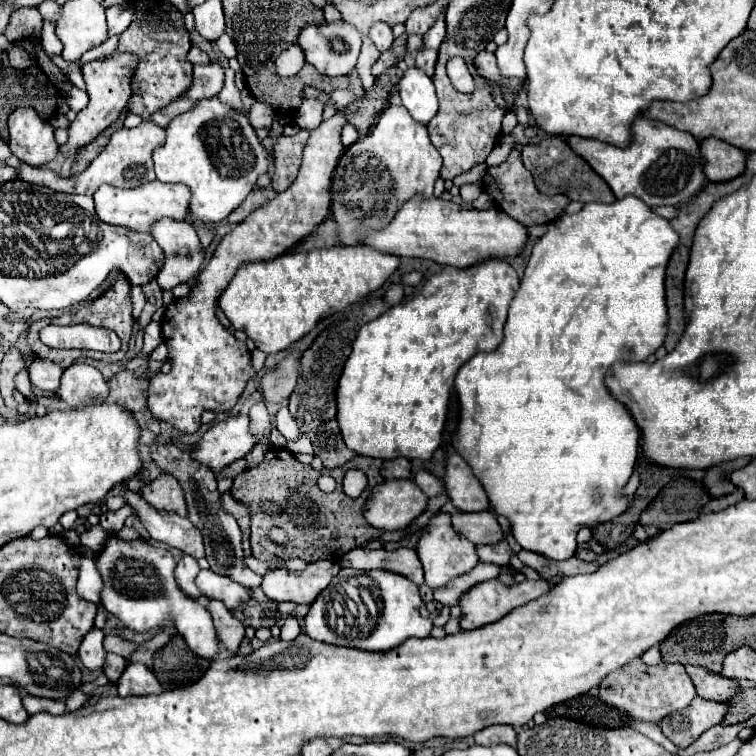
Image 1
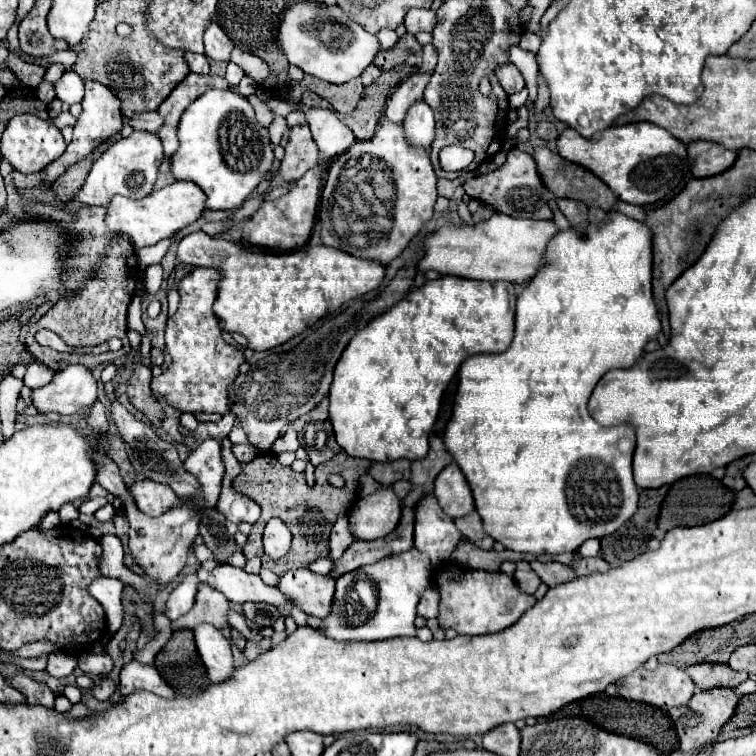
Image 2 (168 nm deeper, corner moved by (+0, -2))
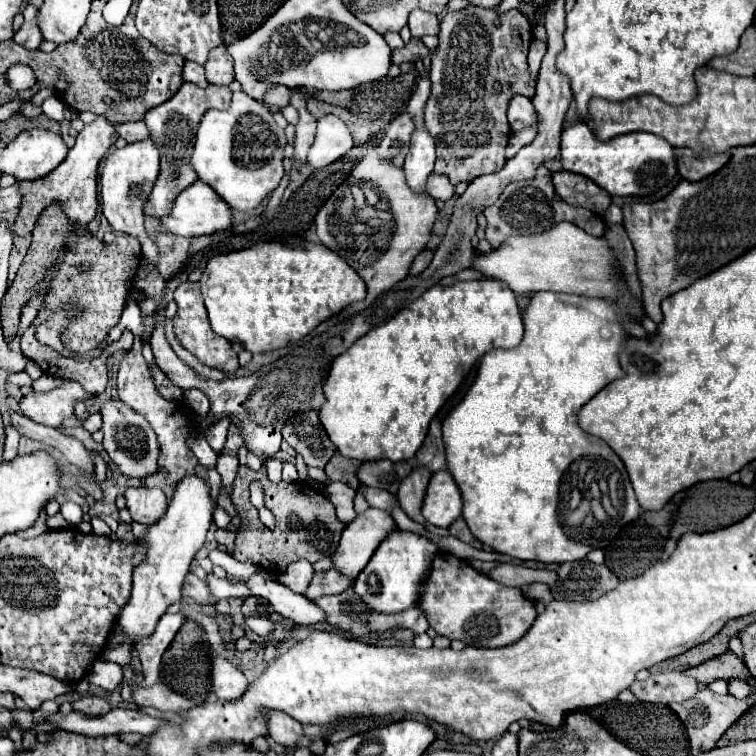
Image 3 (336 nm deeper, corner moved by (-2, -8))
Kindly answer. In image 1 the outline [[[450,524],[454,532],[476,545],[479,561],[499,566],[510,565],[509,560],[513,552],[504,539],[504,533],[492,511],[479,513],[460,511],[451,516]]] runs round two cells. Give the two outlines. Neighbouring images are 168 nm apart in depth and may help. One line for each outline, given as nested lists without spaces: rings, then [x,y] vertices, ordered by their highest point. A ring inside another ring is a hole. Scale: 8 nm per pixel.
[[[492,511],[479,513],[453,514],[450,521],[454,532],[460,534],[472,544],[496,544],[504,539],[504,533]]]
[[[503,539],[496,544],[476,545],[476,554],[479,557],[479,561],[498,564],[499,566],[510,565],[509,560],[513,552],[507,543]]]

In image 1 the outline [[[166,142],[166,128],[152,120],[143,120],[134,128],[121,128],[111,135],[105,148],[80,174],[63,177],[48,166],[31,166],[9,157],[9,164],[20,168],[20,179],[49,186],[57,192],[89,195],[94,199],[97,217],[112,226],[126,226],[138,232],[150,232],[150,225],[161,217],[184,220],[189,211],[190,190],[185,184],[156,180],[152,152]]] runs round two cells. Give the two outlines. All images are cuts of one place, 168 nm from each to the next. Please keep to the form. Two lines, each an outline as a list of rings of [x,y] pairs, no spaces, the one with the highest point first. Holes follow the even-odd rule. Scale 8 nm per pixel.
[[[143,120],[137,127],[123,127],[114,132],[108,143],[106,143],[105,148],[80,174],[63,177],[55,170],[50,170],[48,166],[41,167],[24,164],[15,156],[9,157],[9,164],[20,168],[20,179],[25,179],[26,182],[49,186],[49,188],[57,192],[92,196],[99,186],[103,184],[110,184],[118,188],[134,188],[142,186],[145,182],[156,180],[152,152],[157,147],[162,147],[165,142],[166,128],[160,127],[152,120]]]
[[[153,180],[134,188],[118,188],[110,184],[99,186],[93,193],[97,217],[112,226],[126,226],[138,232],[150,232],[150,225],[161,217],[184,220],[189,211],[190,190],[185,184]]]

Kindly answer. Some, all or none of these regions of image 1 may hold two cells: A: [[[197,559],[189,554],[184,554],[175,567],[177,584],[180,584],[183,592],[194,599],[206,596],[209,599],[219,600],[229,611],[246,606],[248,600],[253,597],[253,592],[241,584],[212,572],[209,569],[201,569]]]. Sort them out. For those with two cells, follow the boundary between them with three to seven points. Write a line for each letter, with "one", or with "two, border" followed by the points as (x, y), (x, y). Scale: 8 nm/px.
A: two, border (201, 569), (196, 574), (194, 582), (202, 595)

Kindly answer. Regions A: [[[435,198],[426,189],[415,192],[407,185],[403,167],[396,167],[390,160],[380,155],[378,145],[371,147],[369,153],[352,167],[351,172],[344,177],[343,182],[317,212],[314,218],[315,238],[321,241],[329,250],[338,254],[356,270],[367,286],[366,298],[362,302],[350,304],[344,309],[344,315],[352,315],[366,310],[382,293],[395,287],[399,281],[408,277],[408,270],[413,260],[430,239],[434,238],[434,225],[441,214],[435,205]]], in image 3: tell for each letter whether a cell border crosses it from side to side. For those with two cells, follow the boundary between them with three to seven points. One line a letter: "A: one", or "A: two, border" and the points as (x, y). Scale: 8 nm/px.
A: one

